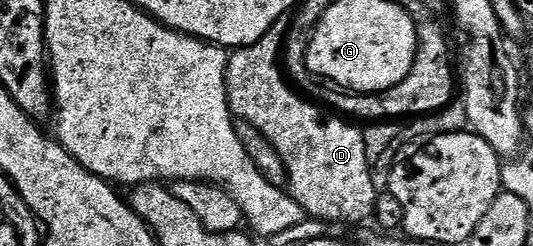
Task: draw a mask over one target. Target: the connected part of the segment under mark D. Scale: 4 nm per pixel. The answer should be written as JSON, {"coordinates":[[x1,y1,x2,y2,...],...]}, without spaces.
{"coordinates":[[286,17,276,20,269,28,269,32,265,32,265,36,261,36,261,40,257,40,248,46,240,46,228,57,227,60,227,102,231,106,231,113,236,119,242,120,255,126,269,140,269,144,279,153,283,166,287,169,285,179,286,189,289,191,291,199,297,204,301,204,304,215,320,218,323,222,359,222,362,218,370,219,375,209,376,189,373,184,373,176,369,168,369,160,365,160,365,140,363,139,363,130,358,125,352,124,348,119,342,116,336,116,334,113,328,112,324,107,316,104,314,101,308,100,304,95,296,92,290,81,285,77,284,71,281,69,281,51,284,49,285,41,283,37,287,34]]}

